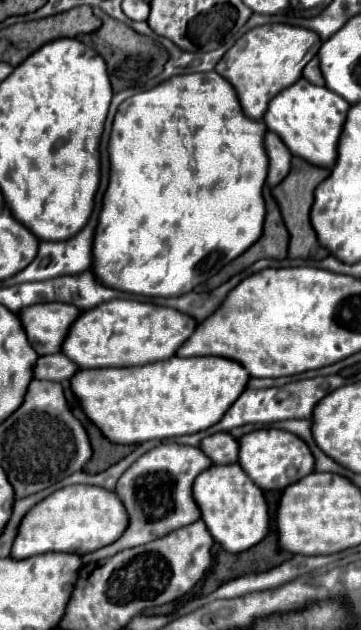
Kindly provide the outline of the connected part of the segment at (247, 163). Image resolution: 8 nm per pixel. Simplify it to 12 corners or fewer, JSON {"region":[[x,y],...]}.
{"region":[[217,72],[119,106],[95,276],[191,292],[259,240],[265,122]]}

